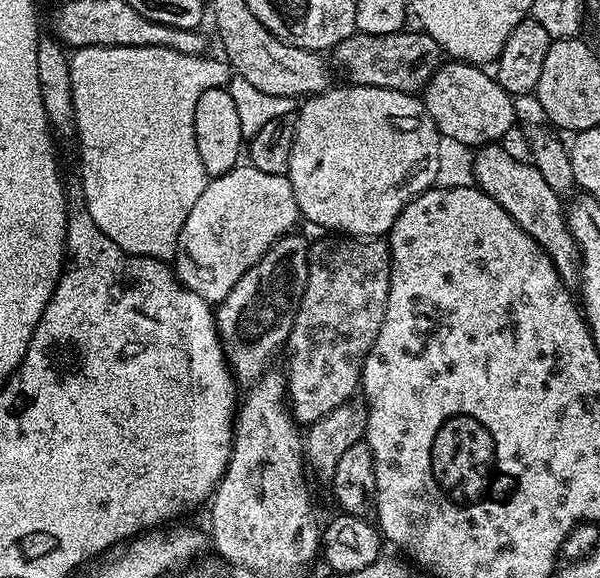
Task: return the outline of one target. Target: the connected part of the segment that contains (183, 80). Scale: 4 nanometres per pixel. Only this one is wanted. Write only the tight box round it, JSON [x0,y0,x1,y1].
[70,46,233,261]

